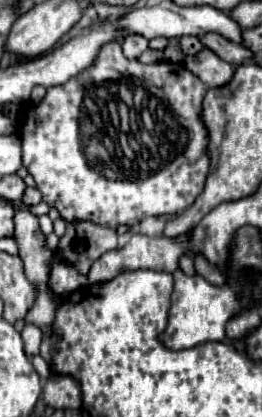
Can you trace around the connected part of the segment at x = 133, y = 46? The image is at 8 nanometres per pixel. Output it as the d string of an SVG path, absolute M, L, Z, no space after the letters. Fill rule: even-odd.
M126 35L126 39L122 39L122 49L128 59L136 59L148 49L148 39L142 39L142 35Z

